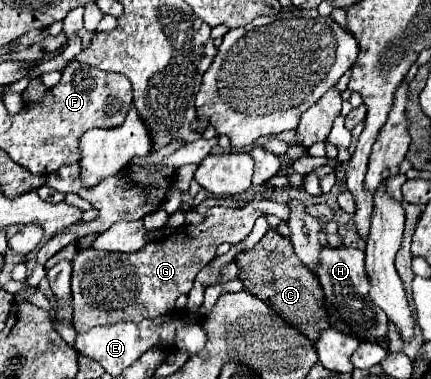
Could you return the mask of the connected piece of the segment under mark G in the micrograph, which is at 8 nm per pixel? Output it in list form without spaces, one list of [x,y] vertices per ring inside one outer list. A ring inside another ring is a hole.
[[[252,201],[242,209],[212,207],[200,225],[182,225],[164,241],[148,243],[136,253],[110,253],[96,249],[78,251],[72,259],[74,329],[84,333],[96,325],[122,321],[140,323],[142,319],[154,319],[174,311],[176,299],[192,289],[198,271],[216,257],[216,247],[222,243],[234,245],[244,241],[250,235],[254,221],[262,215],[276,215],[286,221],[288,207],[276,201]]]

